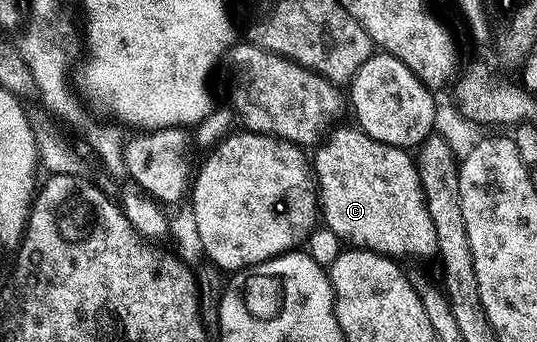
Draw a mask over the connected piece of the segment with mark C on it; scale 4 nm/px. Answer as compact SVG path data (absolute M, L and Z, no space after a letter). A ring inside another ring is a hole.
M349 125L339 130L331 129L312 154L312 173L316 179L320 218L324 226L331 229L343 243L360 250L387 256L433 255L438 249L436 224L432 224L432 216L426 207L415 155L401 146L380 144L380 140L372 140L372 136L359 130L357 125Z

